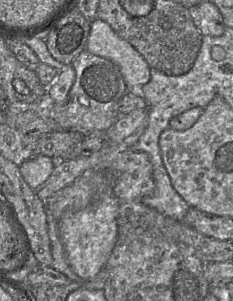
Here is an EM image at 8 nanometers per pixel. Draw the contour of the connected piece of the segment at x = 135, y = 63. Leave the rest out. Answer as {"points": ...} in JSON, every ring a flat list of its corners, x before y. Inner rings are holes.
{"points":[[100,19,91,22,85,50,118,66,128,91,140,92,150,80,150,67,143,56]]}

